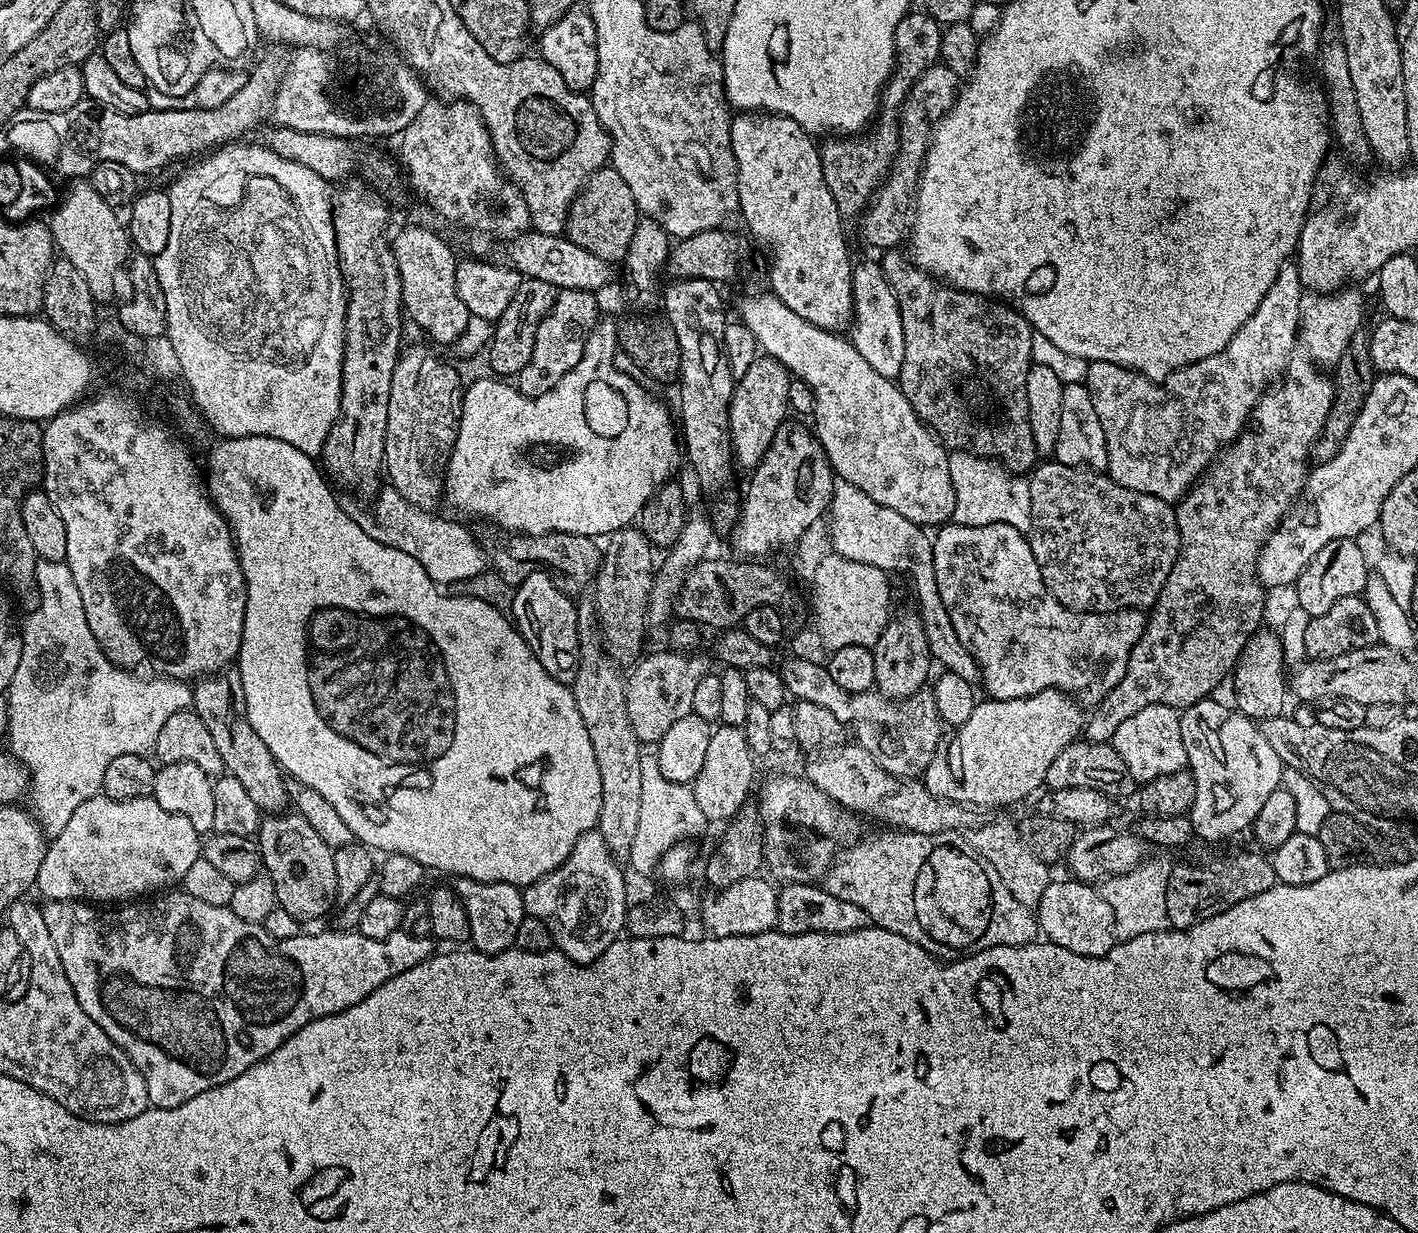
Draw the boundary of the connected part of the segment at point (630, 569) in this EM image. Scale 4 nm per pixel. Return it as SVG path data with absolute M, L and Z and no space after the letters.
M629 526L620 528L611 533L612 549L605 551L602 556L600 571L597 572L594 581L596 596L594 603L596 606L596 617L600 623L600 638L604 642L604 648L609 656L617 662L635 661L641 655L640 643L644 640L644 627L649 627L648 618L648 594L652 590L652 581L654 579L654 564L652 568L652 555L654 549L652 543L642 534L639 527Z

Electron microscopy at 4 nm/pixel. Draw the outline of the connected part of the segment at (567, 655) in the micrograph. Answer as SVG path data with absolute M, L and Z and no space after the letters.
M543 570L529 572L532 573L515 589L515 596L510 609L511 619L516 625L516 631L520 632L524 641L528 643L528 649L536 655L538 662L542 662L542 670L546 670L546 674L550 674L550 678L571 685L574 674L578 674L578 662L580 661L576 604L573 597L569 593L563 592L547 572Z

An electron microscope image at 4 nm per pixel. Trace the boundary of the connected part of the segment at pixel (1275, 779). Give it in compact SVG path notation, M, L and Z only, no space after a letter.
M1216 698L1199 700L1197 704L1183 709L1180 725L1182 742L1186 746L1188 768L1196 782L1194 806L1190 813L1192 830L1204 840L1224 840L1227 836L1236 836L1240 831L1251 829L1254 818L1262 810L1266 798L1281 787L1282 765L1278 754L1270 747L1270 742L1260 733L1260 724L1249 716L1236 711L1235 707L1219 704Z

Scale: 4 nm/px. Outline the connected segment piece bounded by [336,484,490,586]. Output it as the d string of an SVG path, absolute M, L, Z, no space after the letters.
M389 484L381 485L374 499L376 500L373 506L364 506L358 502L359 497L350 490L339 491L336 495L338 506L345 511L348 518L352 518L361 527L364 534L417 559L426 570L427 576L438 586L447 586L487 571L490 564L487 551L484 552L476 544L464 525L434 516L435 513L406 502L398 490L394 490Z

